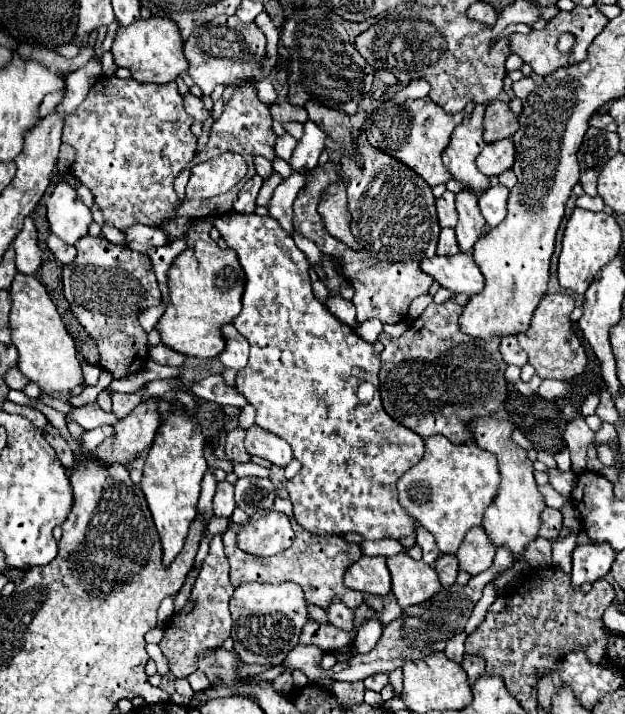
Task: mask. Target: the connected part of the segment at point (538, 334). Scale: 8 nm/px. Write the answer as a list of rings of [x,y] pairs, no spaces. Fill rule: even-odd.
[[[565,293],[545,295],[533,313],[529,329],[517,335],[519,345],[527,351],[529,363],[535,367],[535,371],[541,379],[567,381],[567,379],[583,373],[583,369],[587,365],[585,349],[583,349],[579,337],[575,335],[571,319],[569,319],[569,313],[573,311],[573,307],[575,307],[575,299],[571,295],[565,295]]]

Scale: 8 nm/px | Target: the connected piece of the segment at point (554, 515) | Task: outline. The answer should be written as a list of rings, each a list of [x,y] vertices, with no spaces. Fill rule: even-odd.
[[[545,507],[541,513],[541,529],[539,529],[539,537],[543,539],[555,539],[559,529],[561,529],[561,513],[557,509],[549,509]]]

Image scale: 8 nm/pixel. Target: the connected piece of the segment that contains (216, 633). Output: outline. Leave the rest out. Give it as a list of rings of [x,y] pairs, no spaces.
[[[215,535],[209,547],[209,555],[203,561],[203,569],[197,577],[197,583],[193,587],[193,593],[183,607],[179,615],[175,615],[165,627],[165,635],[159,641],[161,653],[169,661],[169,671],[175,677],[189,677],[193,671],[197,671],[197,657],[207,651],[221,647],[223,641],[231,633],[231,617],[229,617],[229,599],[233,595],[233,587],[229,583],[229,563],[223,553],[223,541],[221,535]]]

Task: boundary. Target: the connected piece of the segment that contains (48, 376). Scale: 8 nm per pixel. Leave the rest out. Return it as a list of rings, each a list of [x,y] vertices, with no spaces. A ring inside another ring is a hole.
[[[17,273],[11,285],[11,297],[13,307],[9,315],[9,329],[13,345],[17,347],[17,367],[21,373],[35,381],[45,393],[69,393],[73,387],[83,385],[75,341],[67,333],[43,283],[31,275]]]

